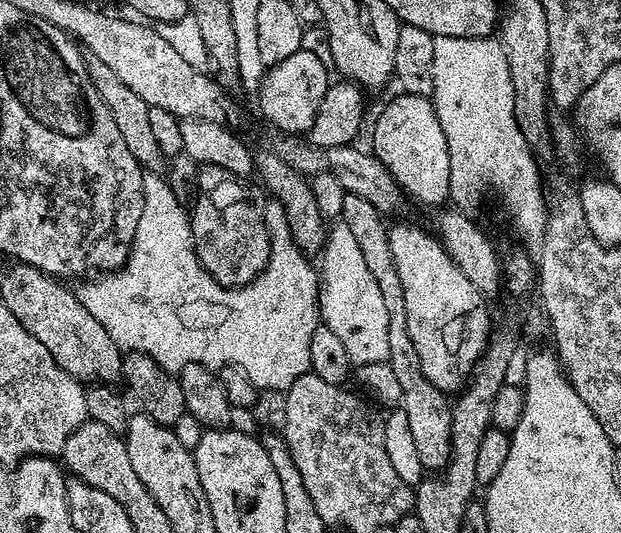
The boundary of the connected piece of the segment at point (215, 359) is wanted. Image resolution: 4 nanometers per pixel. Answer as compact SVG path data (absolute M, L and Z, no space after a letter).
M156 172L145 173L142 216L138 219L138 232L134 232L134 244L128 251L128 263L119 270L81 281L80 303L110 332L110 340L114 340L122 352L148 354L162 368L173 372L179 372L186 364L213 368L236 366L244 370L261 391L286 392L298 376L310 370L310 336L314 336L316 327L321 325L320 276L317 267L308 263L311 262L309 255L300 250L292 238L282 204L265 201L264 213L272 241L272 254L266 268L251 286L223 286L202 268L192 239L189 211L180 206L174 192L170 192L167 177Z

